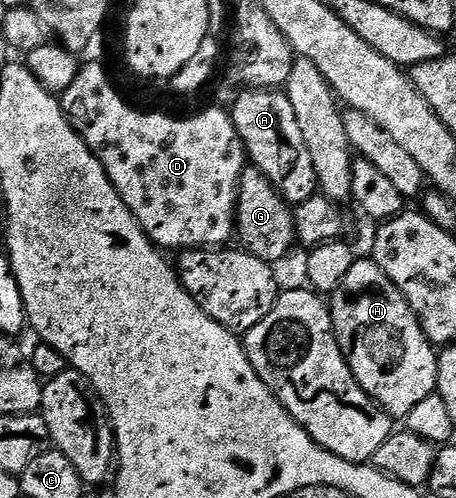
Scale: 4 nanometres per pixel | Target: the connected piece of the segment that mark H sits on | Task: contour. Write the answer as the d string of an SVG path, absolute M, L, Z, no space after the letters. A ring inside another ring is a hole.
M368 256L361 257L354 268L350 268L349 274L342 279L342 284L338 284L338 288L330 296L330 309L332 331L336 333L350 372L385 414L393 419L403 420L421 400L426 400L426 396L437 393L436 381L440 363L437 351L428 341L416 313L410 308L402 292L389 280L386 272L382 272L375 260Z

